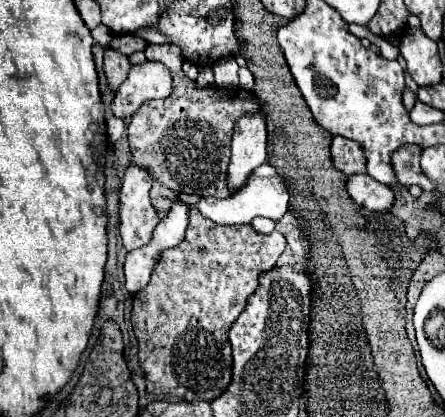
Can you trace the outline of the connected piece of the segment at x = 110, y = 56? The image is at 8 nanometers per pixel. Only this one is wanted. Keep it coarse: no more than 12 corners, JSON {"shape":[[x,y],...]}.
{"shape":[[116,48],[104,54],[104,70],[116,90],[130,70],[130,60]]}

